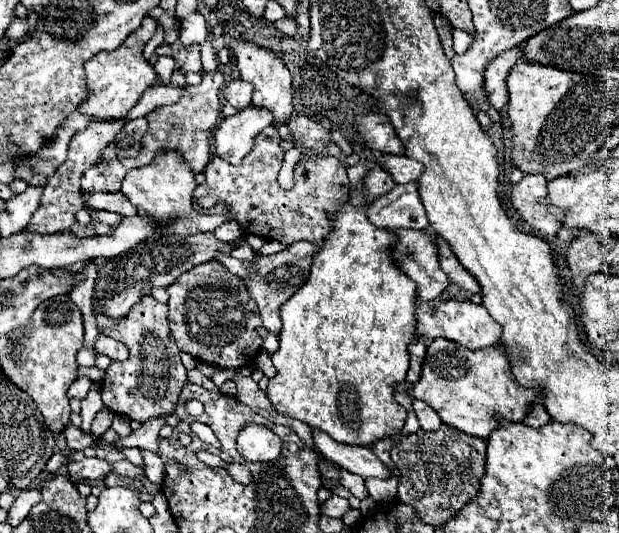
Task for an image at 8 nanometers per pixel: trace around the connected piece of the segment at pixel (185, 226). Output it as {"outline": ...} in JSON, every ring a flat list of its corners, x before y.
{"outline":[[180,150,158,152,148,166,130,170,122,182,122,192,138,208,144,208,148,216,162,222,160,234,178,234,192,236,196,232,214,232,223,222,231,221,229,215,200,214,192,204,192,192,196,190,196,180,192,168,186,164,186,158]]}

